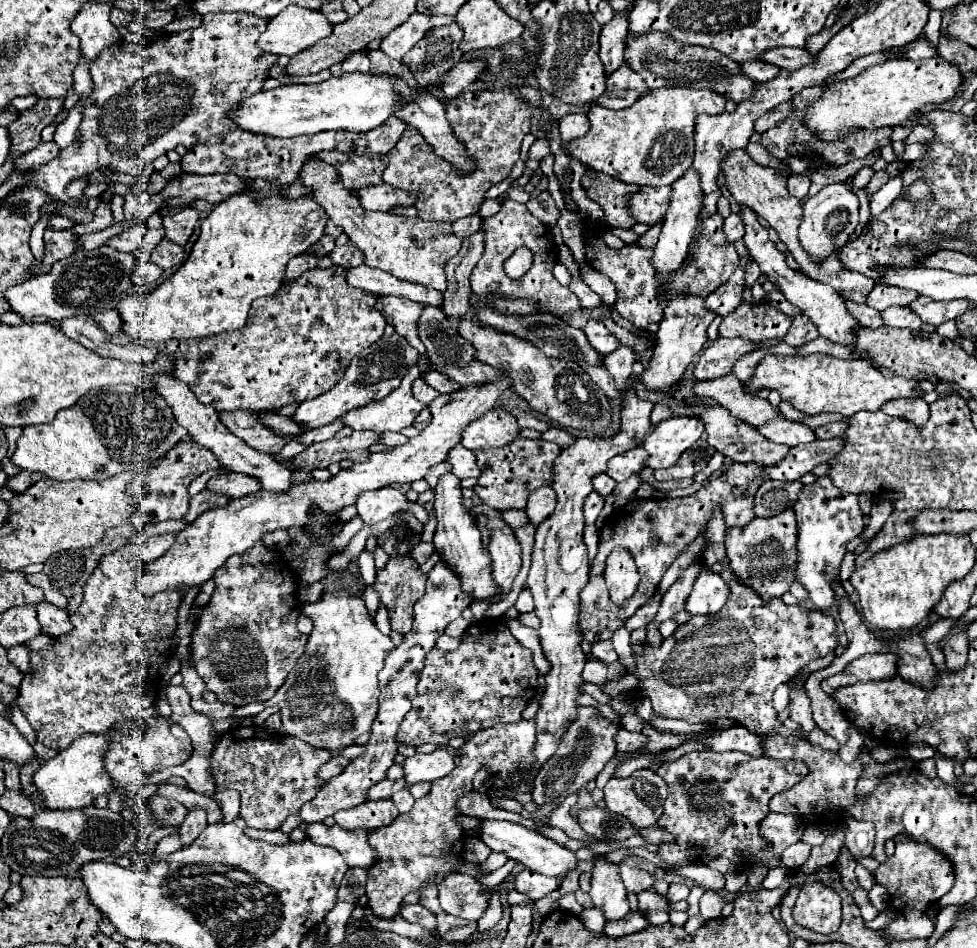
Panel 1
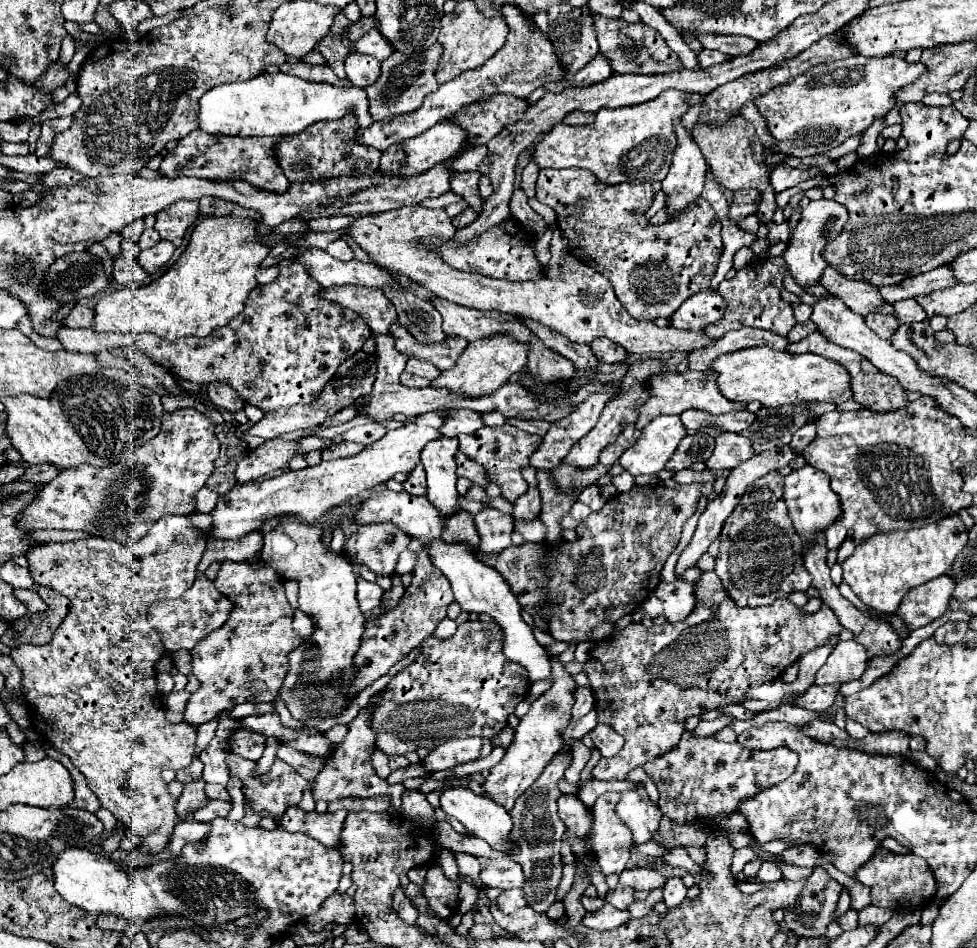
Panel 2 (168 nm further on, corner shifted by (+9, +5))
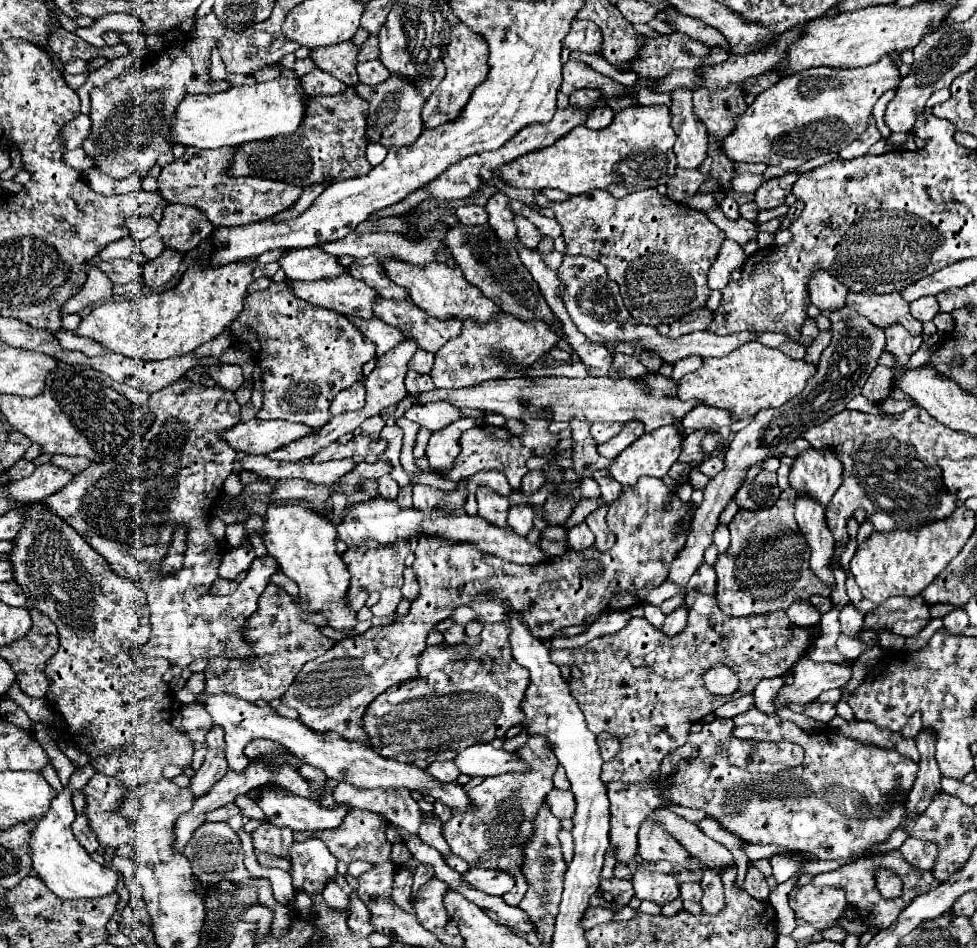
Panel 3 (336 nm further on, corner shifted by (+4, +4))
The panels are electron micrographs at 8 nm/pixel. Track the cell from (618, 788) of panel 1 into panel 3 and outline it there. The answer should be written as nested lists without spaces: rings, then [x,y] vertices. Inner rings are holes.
[[[646,817],[642,821],[638,831],[638,843],[640,843],[638,855],[644,861],[666,859],[688,867],[688,851],[656,819]]]

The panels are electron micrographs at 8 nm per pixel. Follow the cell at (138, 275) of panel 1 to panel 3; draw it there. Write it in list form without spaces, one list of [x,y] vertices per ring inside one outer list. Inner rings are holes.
[[[112,259],[102,261],[98,267],[112,279],[112,283],[142,283],[142,267],[136,265],[132,259]]]

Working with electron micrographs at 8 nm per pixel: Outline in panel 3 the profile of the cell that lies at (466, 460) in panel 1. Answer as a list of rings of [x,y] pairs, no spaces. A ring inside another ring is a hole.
[[[480,471],[480,473],[472,475],[472,477],[466,477],[464,483],[468,487],[490,487],[492,491],[496,491],[496,493],[500,493],[504,497],[508,497],[510,491],[512,491],[506,477],[504,477],[504,473],[500,473],[500,471]]]

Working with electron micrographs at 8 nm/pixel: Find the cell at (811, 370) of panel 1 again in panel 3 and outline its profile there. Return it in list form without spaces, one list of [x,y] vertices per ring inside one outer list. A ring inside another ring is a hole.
[[[746,343],[720,359],[704,359],[704,365],[696,373],[688,373],[680,379],[678,397],[700,399],[706,405],[728,409],[736,419],[756,415],[758,409],[778,407],[802,393],[806,381],[816,373],[816,365],[786,357],[776,349],[768,349],[762,343]]]

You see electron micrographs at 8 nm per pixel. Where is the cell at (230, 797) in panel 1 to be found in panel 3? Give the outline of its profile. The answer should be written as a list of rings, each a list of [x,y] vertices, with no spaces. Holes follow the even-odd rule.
[[[214,725],[208,735],[206,735],[206,743],[210,751],[222,751],[224,749],[224,731],[220,729],[220,725]]]

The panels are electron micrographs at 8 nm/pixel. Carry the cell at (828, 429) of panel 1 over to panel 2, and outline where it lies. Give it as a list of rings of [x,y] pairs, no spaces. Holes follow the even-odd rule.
[[[809,422],[809,424],[805,424],[803,428],[799,428],[799,430],[795,432],[795,436],[793,436],[793,440],[791,440],[791,448],[795,448],[795,454],[801,456],[803,448],[805,448],[807,444],[811,444],[813,438],[815,438],[815,424]]]

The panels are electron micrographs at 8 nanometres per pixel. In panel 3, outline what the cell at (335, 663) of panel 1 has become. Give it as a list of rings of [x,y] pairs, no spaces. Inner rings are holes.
[[[306,507],[268,509],[262,539],[268,555],[278,561],[280,571],[298,583],[298,597],[304,599],[314,613],[326,617],[328,627],[346,633],[358,625],[358,613],[348,605],[350,571],[336,553],[336,527],[332,521]]]

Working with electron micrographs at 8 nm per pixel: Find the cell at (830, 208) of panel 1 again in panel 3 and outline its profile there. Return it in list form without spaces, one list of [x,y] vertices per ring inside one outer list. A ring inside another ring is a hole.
[[[816,269],[808,281],[808,295],[810,303],[818,309],[836,311],[844,307],[844,297],[848,289],[826,269]]]

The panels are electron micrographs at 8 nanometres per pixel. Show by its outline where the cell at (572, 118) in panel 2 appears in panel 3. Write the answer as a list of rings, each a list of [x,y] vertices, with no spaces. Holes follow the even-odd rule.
[[[596,107],[590,113],[586,125],[588,125],[588,129],[604,129],[604,127],[610,125],[612,117],[614,117],[614,111],[610,107]]]

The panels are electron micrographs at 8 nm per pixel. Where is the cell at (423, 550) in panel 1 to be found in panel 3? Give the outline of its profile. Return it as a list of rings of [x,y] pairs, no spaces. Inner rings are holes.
[[[406,567],[404,569],[404,585],[402,585],[402,595],[406,597],[406,599],[414,599],[416,597],[416,593],[418,593],[418,581],[416,581],[416,575],[414,575],[414,571],[410,569],[410,567]]]

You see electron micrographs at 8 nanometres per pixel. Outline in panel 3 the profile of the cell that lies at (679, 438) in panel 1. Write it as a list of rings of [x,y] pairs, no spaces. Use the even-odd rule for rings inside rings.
[[[664,425],[660,429],[654,429],[652,433],[644,433],[638,441],[626,447],[624,453],[620,453],[620,457],[610,467],[610,475],[622,485],[636,485],[636,481],[642,475],[664,477],[670,471],[670,467],[676,463],[682,451],[682,441],[684,441],[684,435],[678,431],[676,425]]]

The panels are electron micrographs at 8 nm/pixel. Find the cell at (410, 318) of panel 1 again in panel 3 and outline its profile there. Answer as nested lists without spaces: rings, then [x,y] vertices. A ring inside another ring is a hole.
[[[352,275],[336,277],[332,281],[314,281],[314,283],[290,281],[290,285],[296,297],[312,305],[366,321],[374,317],[374,305],[378,293],[372,287],[364,285],[364,281],[354,279]]]

